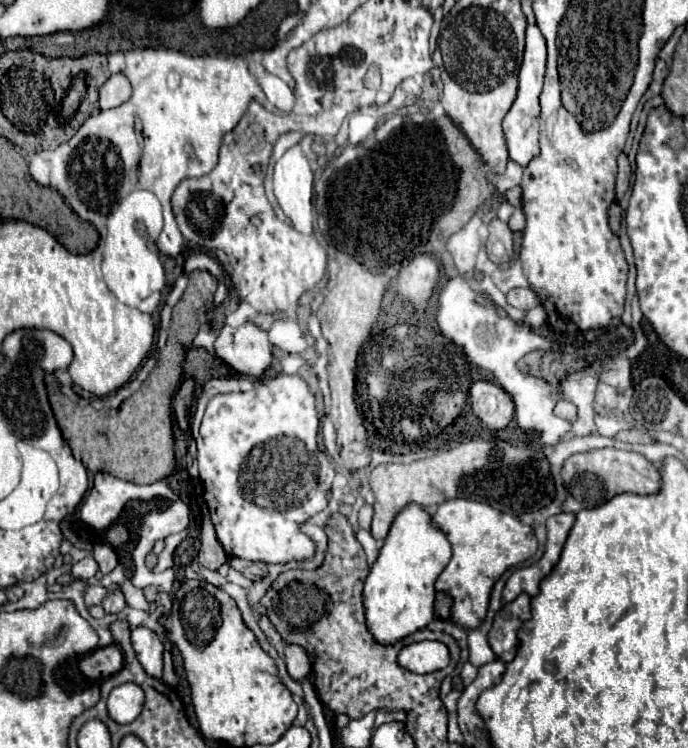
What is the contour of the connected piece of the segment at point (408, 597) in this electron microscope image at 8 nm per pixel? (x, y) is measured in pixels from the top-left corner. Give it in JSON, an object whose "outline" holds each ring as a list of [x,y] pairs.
{"outline":[[[411,502],[391,524],[379,558],[371,566],[364,581],[363,604],[369,632],[381,644],[395,644],[397,640],[425,628],[433,618],[435,580],[451,558],[451,544],[447,536],[435,526],[431,512]]]}

